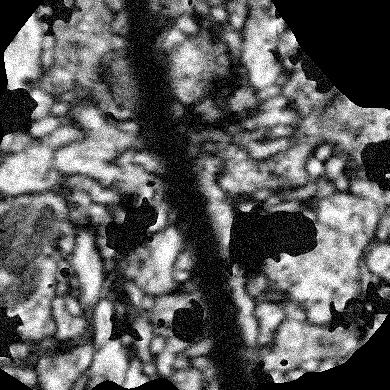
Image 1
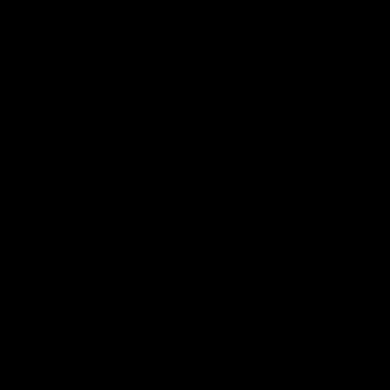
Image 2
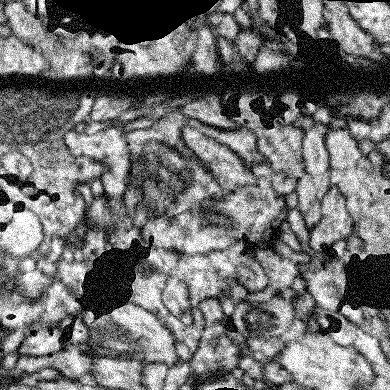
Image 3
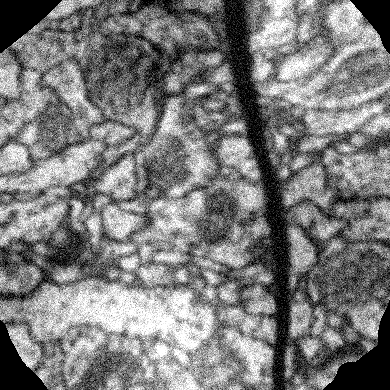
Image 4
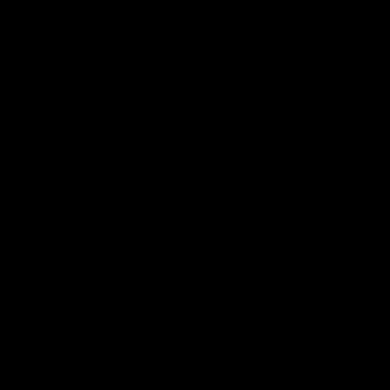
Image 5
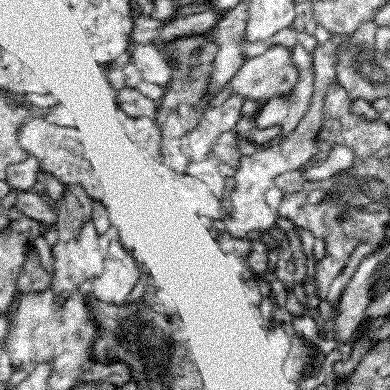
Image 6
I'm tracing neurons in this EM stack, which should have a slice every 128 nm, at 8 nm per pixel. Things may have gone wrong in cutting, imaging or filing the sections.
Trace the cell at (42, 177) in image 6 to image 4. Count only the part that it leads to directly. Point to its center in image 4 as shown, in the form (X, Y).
(179, 164)

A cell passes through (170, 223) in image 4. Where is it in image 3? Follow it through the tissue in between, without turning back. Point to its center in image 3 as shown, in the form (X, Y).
(164, 175)

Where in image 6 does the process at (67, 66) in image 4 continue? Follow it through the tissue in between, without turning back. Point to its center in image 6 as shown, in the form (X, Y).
(71, 263)

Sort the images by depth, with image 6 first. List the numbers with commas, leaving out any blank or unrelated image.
6, 3, 1, 4

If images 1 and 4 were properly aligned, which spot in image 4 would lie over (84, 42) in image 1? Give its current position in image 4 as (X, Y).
(77, 51)

